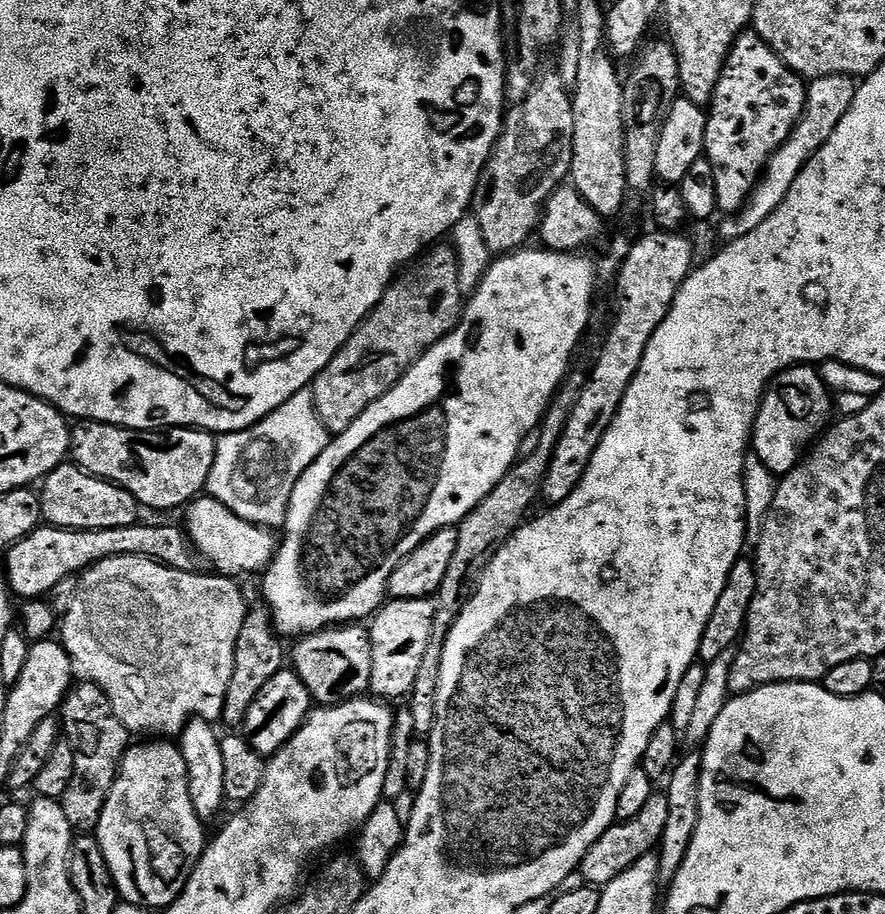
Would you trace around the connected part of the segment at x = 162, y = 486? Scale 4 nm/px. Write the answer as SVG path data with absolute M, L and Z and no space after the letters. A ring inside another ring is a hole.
M80 420L72 428L71 459L77 468L83 468L91 476L97 476L125 488L145 509L180 508L192 503L207 489L210 470L216 457L217 437L199 428L169 427L167 430L139 432L136 428L123 428L97 420Z

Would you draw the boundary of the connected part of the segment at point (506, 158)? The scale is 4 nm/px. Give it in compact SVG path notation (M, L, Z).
M556 74L550 76L541 75L533 84L530 94L526 94L526 98L522 102L511 105L507 109L504 117L504 129L500 132L500 141L496 144L496 148L492 151L492 156L488 160L488 165L484 167L484 173L480 176L480 181L476 187L476 198L474 201L474 215L478 226L482 226L482 236L486 238L486 246L497 257L508 255L523 249L529 243L528 240L537 235L540 227L540 217L544 214L544 204L550 198L550 194L554 194L554 190L560 187L569 179L572 170L572 151L574 150L574 110L572 109L572 98L569 92L563 88L563 84Z

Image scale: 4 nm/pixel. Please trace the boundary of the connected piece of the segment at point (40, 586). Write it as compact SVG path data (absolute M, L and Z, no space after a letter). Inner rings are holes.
M137 522L114 530L85 530L51 526L35 528L31 534L19 540L6 553L6 560L8 560L6 575L11 591L17 597L47 597L55 593L58 582L83 573L96 561L105 560L111 556L145 556L183 572L198 572L205 567L204 557L196 549L183 527L175 528L172 524L144 523Z

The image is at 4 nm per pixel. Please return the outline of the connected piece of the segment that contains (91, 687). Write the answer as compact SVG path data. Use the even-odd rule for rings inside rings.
M83 683L73 687L62 705L62 728L76 749L74 778L62 797L62 803L70 826L77 833L92 834L102 818L102 810L120 772L124 753L130 747L130 733L103 690L97 684Z

